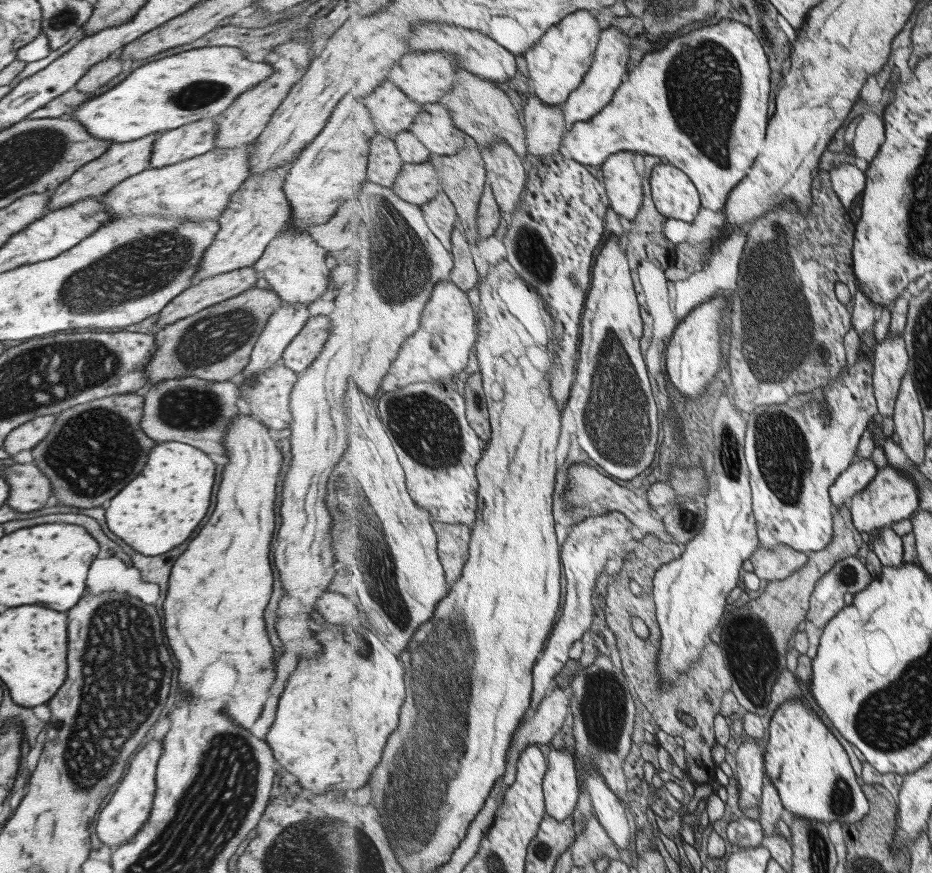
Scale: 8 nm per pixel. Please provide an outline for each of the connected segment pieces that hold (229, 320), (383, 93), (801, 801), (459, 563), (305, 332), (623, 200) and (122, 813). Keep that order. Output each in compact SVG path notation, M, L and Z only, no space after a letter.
M255 286L235 296L208 306L191 316L165 325L154 334L155 352L145 366L150 385L181 377L224 382L248 365L250 350L267 317L283 302L271 290Z
M382 82L363 102L374 116L378 132L395 139L399 132L411 131L424 105L408 97L394 82Z
M792 698L770 718L765 750L768 774L778 788L786 810L794 816L819 822L853 824L870 813L870 799L857 782L849 753L834 731L811 709L804 698Z
M434 521L438 534L438 551L446 569L448 582L455 584L462 577L469 560L470 525L454 525Z
M328 315L308 317L301 330L283 349L280 363L295 374L299 374L317 358L330 333Z
M631 150L612 154L601 169L614 212L635 220L643 206L643 178L635 168L635 154Z
M155 739L147 746L143 746L137 754L130 757L127 772L122 774L121 782L117 783L117 787L108 802L101 805L95 821L93 822L93 831L96 837L103 845L106 845L111 850L123 846L136 832L144 825L150 813L152 800L154 797L154 774L156 762L161 754L162 742Z

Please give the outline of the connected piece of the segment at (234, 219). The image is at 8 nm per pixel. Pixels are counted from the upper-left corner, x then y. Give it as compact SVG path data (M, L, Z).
M290 164L266 170L261 174L249 175L237 190L233 191L228 206L217 218L218 231L211 244L200 256L198 269L190 284L230 270L251 267L266 250L267 243L287 224L290 206L282 191L282 184L290 169Z

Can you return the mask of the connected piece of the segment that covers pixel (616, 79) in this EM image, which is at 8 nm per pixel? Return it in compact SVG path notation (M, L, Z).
M609 28L601 34L601 41L597 53L594 55L591 70L586 74L582 85L570 94L567 102L562 104L568 127L571 128L579 121L590 121L601 110L611 104L619 87L629 77L628 64L631 58L630 40L629 34L626 35L621 28Z

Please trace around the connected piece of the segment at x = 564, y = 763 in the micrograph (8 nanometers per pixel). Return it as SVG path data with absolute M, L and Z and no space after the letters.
M551 747L548 754L549 769L544 781L546 812L557 820L566 821L578 808L582 789L572 752Z

